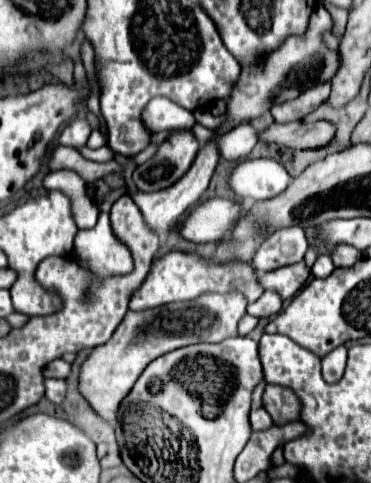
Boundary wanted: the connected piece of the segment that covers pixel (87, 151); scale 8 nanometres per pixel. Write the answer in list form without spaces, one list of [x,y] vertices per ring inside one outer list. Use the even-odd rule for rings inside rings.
[[[84,146],[84,148],[80,148],[80,152],[82,152],[84,158],[94,160],[94,162],[110,162],[110,160],[114,160],[114,150],[110,146],[102,146],[102,148],[96,148],[96,150]]]

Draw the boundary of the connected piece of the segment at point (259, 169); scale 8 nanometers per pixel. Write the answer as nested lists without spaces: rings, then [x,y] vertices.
[[[256,158],[238,164],[232,172],[232,180],[228,182],[240,198],[246,202],[256,202],[284,192],[292,182],[292,176],[284,170],[282,164],[276,164],[276,160]]]

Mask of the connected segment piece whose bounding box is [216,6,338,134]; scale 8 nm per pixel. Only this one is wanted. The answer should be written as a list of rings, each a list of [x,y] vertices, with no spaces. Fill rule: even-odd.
[[[318,6],[316,12],[312,12],[310,16],[308,36],[288,38],[288,42],[284,42],[276,52],[272,52],[272,56],[268,56],[268,60],[264,60],[260,68],[242,70],[240,82],[236,84],[236,88],[232,90],[232,96],[228,98],[228,110],[226,110],[228,124],[216,134],[224,134],[242,122],[258,118],[260,114],[270,110],[272,102],[290,100],[298,96],[304,88],[308,88],[308,84],[316,84],[316,80],[324,80],[324,82],[330,80],[332,72],[336,72],[338,52],[328,50],[322,44],[322,32],[326,30],[332,30],[332,18],[324,6]]]

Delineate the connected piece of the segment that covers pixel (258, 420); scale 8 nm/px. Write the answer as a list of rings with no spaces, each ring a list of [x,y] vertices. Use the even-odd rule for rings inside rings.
[[[264,408],[252,410],[252,414],[250,414],[250,422],[252,422],[252,428],[254,428],[254,430],[268,430],[268,428],[274,426],[272,416],[270,416]]]

